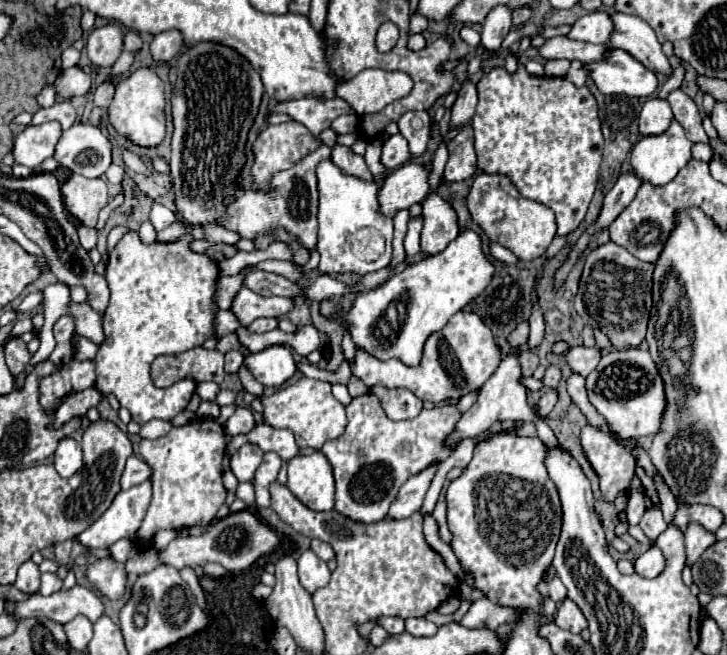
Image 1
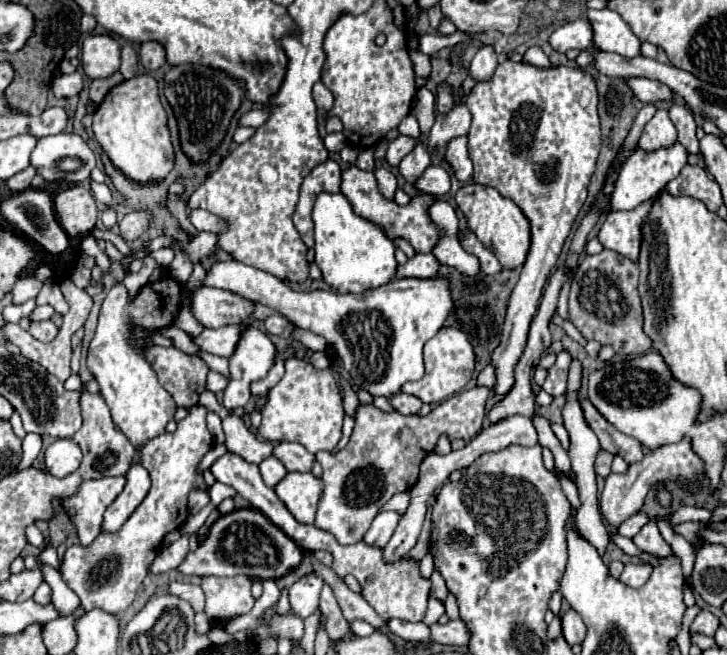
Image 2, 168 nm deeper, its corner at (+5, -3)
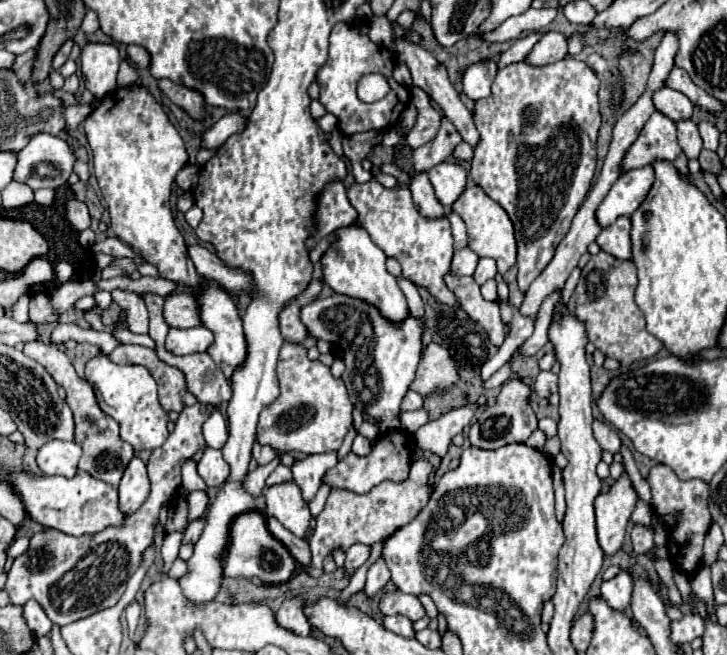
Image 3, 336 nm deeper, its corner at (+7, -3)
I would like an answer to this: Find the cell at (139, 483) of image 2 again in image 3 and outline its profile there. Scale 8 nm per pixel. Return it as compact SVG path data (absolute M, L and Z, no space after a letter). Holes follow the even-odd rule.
M134 456L120 480L120 510L126 516L136 512L146 502L148 492L150 480L146 474L146 464Z

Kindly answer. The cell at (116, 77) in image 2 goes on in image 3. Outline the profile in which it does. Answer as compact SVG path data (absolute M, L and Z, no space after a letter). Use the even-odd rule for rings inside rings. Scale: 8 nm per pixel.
M74 104L74 106L68 106L66 108L66 132L72 132L72 130L76 130L80 124L82 124L82 120L90 114L90 110L92 110L92 104Z

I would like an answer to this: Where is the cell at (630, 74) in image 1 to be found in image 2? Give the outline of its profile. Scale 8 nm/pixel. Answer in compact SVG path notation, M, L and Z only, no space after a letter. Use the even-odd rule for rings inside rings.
M626 78L628 88L634 92L634 96L644 102L658 102L658 100L670 100L672 90L666 88L664 84L658 84L656 80L646 80L646 78Z

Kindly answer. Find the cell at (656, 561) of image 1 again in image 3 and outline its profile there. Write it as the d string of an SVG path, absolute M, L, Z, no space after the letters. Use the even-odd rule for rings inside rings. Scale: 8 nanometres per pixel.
M622 570L616 578L602 582L600 586L600 598L616 610L626 610L630 606L630 596L632 596L632 578L626 570Z

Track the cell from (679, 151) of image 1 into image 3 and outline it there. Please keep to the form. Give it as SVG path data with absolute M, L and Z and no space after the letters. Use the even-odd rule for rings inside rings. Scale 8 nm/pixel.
M644 166L638 170L626 172L622 178L612 184L606 198L596 208L596 222L606 228L620 216L630 216L646 198L648 190L654 182L652 166Z

